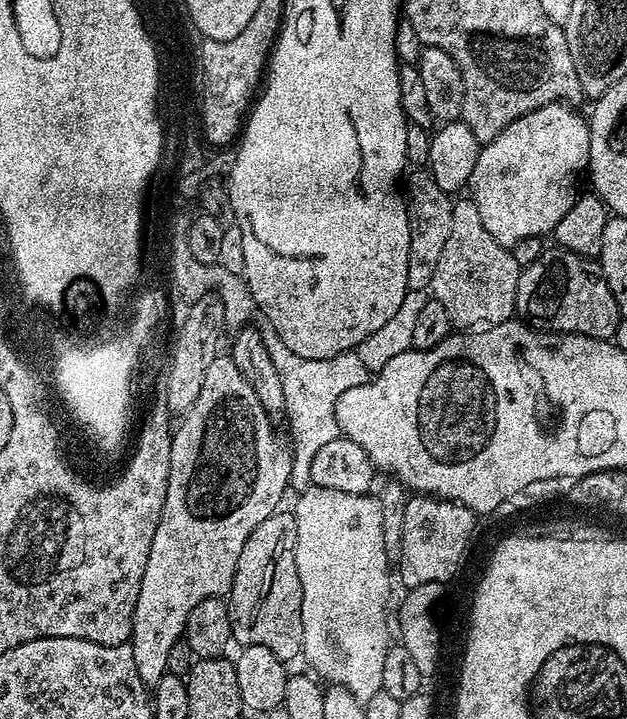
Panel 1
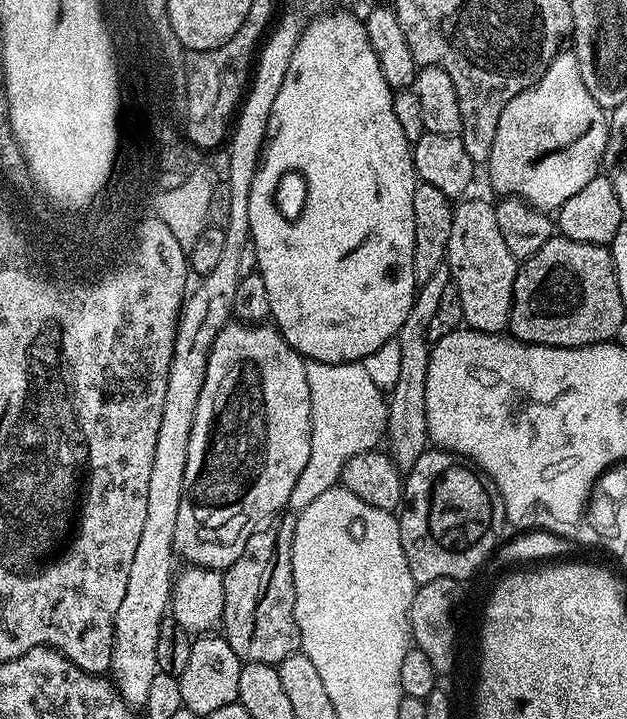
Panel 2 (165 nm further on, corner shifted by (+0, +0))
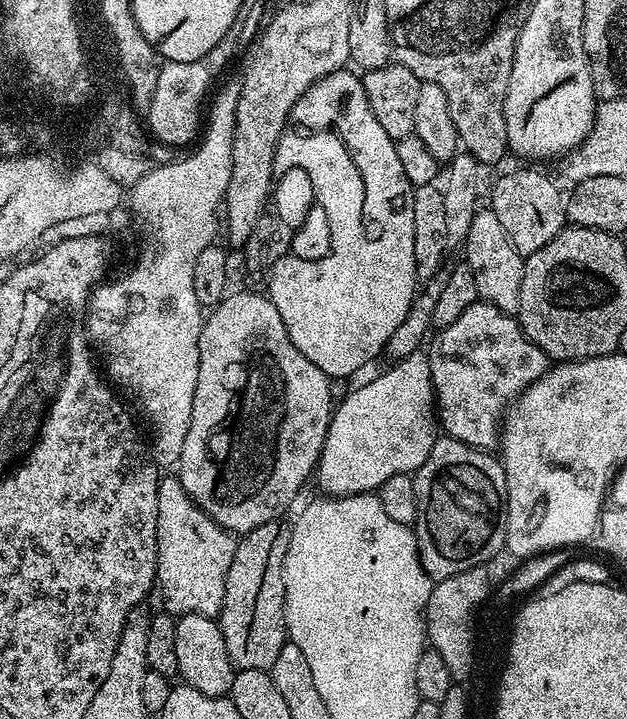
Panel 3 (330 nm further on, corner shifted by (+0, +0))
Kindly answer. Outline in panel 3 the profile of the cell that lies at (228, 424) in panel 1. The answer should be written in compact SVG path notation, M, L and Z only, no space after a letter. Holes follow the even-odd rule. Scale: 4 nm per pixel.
M236 290L225 295L222 303L203 317L200 326L198 386L194 390L190 430L186 430L178 461L178 478L193 502L233 534L281 519L320 460L334 411L328 384L331 383L326 373L290 342L282 314L278 314L267 295L256 290Z

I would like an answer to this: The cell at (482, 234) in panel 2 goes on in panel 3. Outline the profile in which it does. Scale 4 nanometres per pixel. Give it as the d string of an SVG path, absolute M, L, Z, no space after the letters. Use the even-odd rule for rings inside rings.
M479 210L474 214L469 234L462 245L463 252L463 259L474 274L474 282L478 282L479 299L503 312L519 313L525 257L514 250L506 229L502 227L502 222L498 222L498 214L490 210Z

